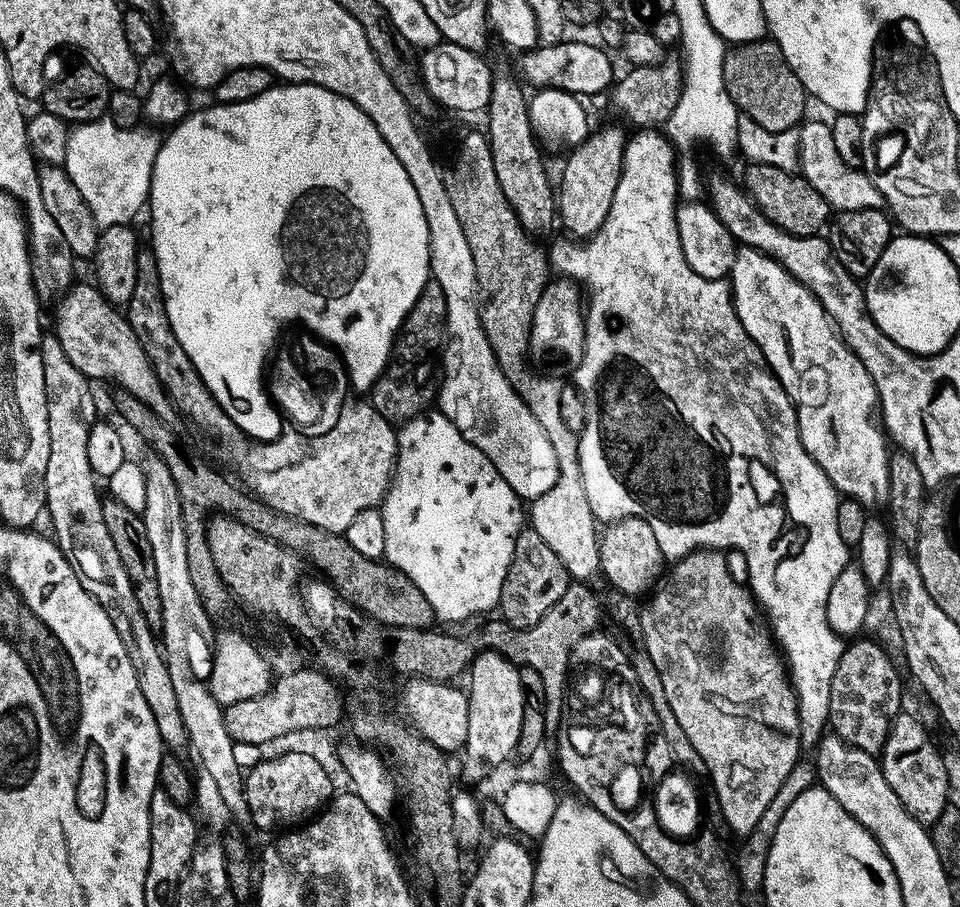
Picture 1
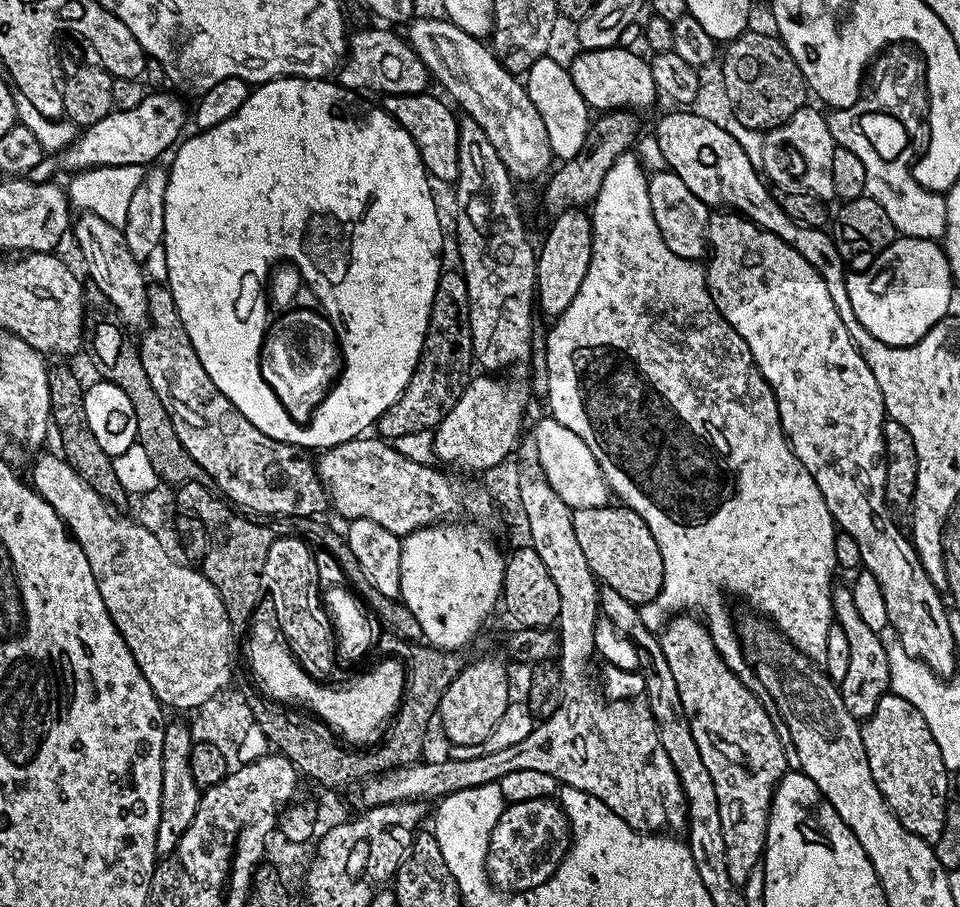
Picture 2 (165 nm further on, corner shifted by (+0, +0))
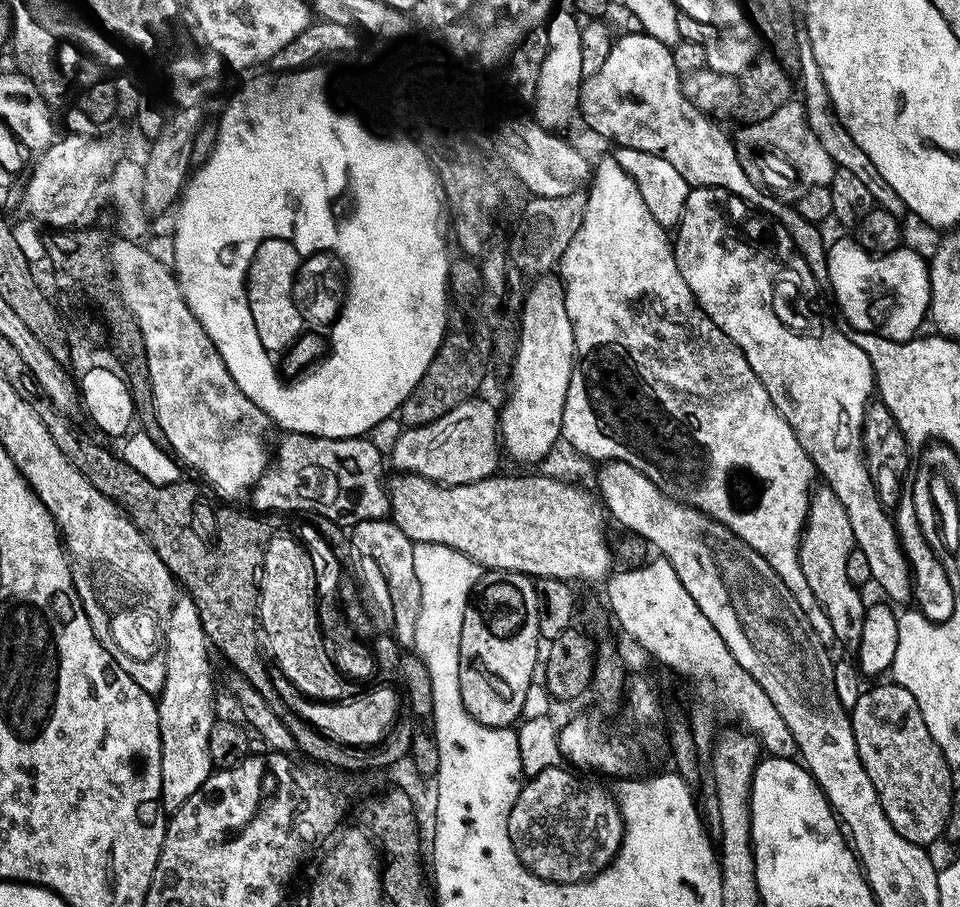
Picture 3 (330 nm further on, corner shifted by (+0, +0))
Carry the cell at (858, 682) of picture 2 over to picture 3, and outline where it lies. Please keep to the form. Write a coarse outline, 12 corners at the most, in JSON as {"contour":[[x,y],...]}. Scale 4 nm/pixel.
{"contour":[[834,490],[811,493],[802,574],[850,650],[866,601],[846,574],[856,547]]}

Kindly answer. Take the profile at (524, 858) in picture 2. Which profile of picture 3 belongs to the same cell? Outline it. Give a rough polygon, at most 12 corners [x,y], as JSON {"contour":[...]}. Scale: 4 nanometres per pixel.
{"contour":[[564,766],[507,809],[534,875],[580,884],[618,854],[616,797]]}

